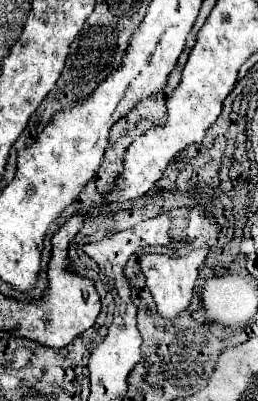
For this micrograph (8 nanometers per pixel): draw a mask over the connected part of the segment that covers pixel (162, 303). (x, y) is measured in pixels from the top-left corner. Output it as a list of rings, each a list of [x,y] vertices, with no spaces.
[[[198,248],[186,256],[180,258],[168,258],[162,254],[150,254],[140,258],[140,270],[146,276],[146,288],[150,290],[158,314],[166,320],[174,320],[180,312],[184,312],[190,306],[190,300],[194,296],[194,284],[198,280],[198,268],[204,264],[208,254],[208,248]]]

